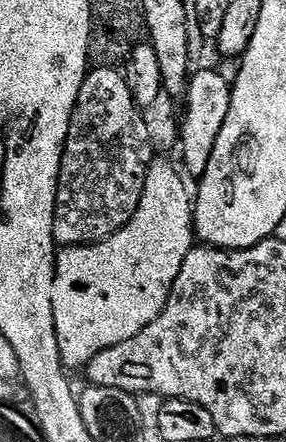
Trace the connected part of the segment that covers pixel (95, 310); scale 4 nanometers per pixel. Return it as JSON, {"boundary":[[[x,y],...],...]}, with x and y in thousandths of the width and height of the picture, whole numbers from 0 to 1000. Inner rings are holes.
{"boundary":[[[538,357],[493,464],[448,509],[336,554],[248,554],[203,570],[206,633],[185,645],[185,701],[206,790],[231,828],[308,828],[329,803],[479,762],[559,708],[573,708],[598,647],[640,604],[640,586],[654,586],[661,566],[682,554],[682,482],[647,482],[633,419],[605,410],[605,391],[622,389],[629,380],[608,367]]]}

